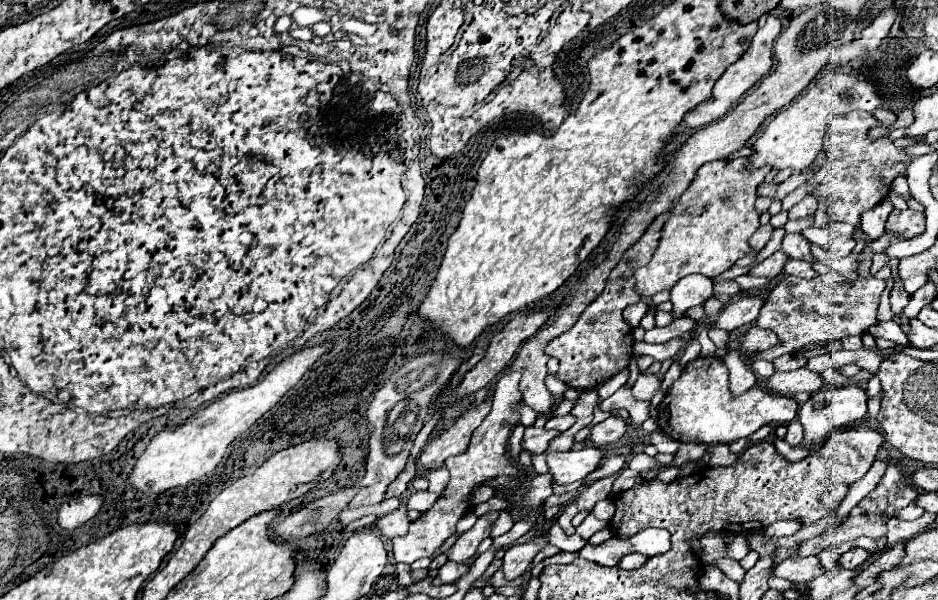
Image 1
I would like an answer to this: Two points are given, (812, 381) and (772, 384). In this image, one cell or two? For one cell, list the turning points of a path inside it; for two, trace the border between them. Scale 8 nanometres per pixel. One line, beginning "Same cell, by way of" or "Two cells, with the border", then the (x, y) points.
Same cell, by way of (796, 378)

